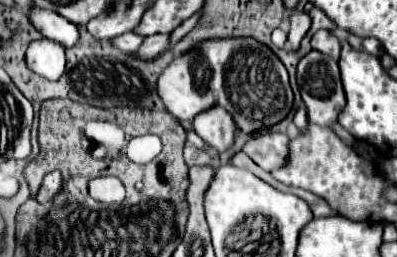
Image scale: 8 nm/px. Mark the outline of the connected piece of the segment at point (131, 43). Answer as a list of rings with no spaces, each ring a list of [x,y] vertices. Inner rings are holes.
[[[130,32],[130,34],[122,34],[122,38],[114,38],[114,42],[112,42],[112,44],[114,44],[116,48],[124,50],[124,52],[136,54],[136,52],[140,50],[142,42],[144,42],[144,36],[136,34],[136,32]]]

